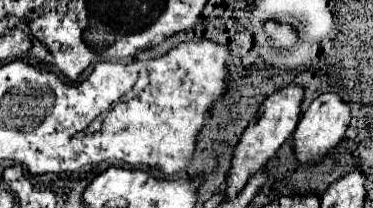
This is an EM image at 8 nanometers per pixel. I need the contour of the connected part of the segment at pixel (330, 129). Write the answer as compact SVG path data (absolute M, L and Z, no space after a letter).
M321 94L319 98L315 98L311 102L309 110L301 116L297 130L293 134L297 160L301 160L303 164L311 164L311 162L321 160L329 150L333 150L341 142L349 122L351 122L351 110L341 98L337 98L337 94Z

